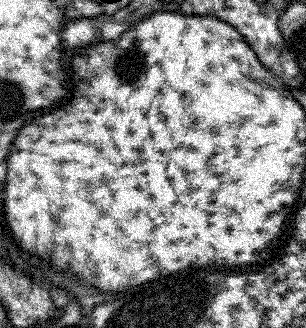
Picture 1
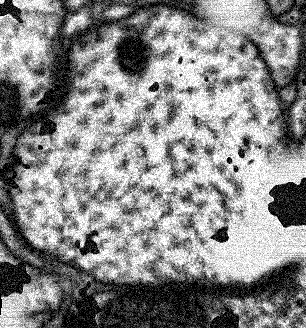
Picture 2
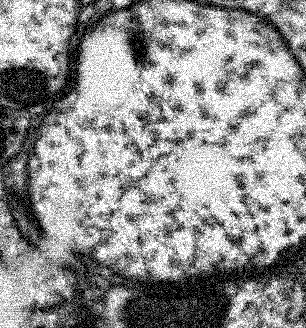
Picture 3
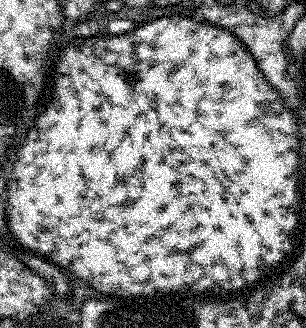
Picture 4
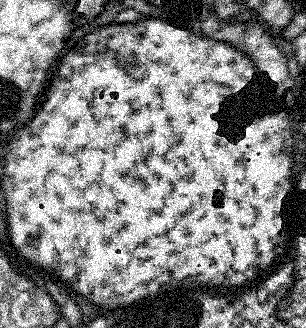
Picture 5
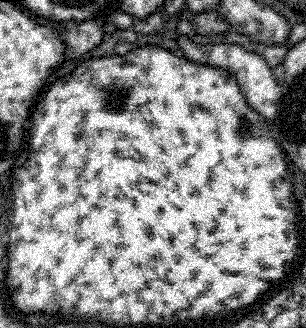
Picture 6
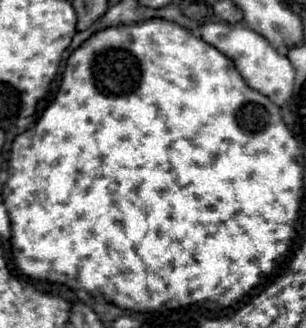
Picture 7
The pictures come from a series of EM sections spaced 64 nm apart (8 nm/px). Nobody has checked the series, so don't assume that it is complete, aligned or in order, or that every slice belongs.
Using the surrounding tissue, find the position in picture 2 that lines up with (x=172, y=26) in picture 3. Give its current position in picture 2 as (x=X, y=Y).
(x=170, y=39)

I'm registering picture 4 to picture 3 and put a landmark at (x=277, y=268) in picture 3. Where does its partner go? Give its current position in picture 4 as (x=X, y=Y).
(x=257, y=284)

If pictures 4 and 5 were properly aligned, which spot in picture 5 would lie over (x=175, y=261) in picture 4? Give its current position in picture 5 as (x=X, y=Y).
(x=178, y=257)

